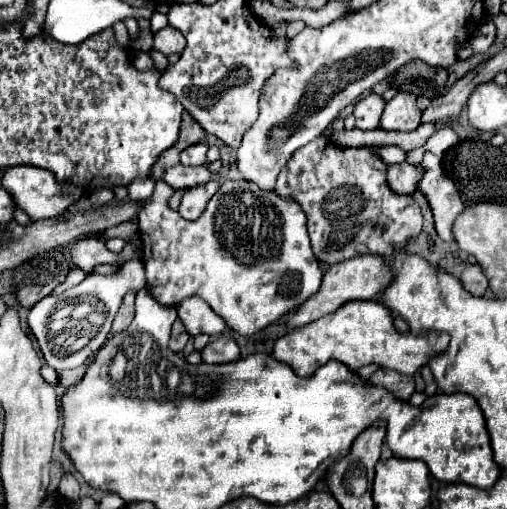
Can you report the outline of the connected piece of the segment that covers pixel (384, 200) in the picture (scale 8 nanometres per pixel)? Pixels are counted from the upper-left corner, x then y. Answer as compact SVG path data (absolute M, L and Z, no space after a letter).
M319 136L317 140L313 140L313 142L309 142L307 146L299 148L299 150L289 158L289 162L285 164L285 168L281 170L281 174L279 174L279 178L277 178L275 192L277 192L279 196L293 196L293 198L301 204L301 208L303 208L303 212L305 212L305 216L307 216L307 228L309 228L311 248L313 248L313 254L315 254L315 258L317 258L319 262L323 262L323 264L335 264L335 262L343 262L343 260L349 260L349 258L353 258L353 256L359 256L359 254L387 256L387 254L391 252L391 246L393 246L393 244L397 244L399 248L403 248L405 242L407 242L407 238L417 236L417 234L421 232L421 220L423 220L423 216L421 216L419 204L413 200L413 196L395 194L395 192L389 188L389 184L387 184L387 180L385 180L387 168L389 168L389 164L379 158L379 154L377 154L375 148L341 148L341 146L333 144L331 140L327 140L325 136Z

